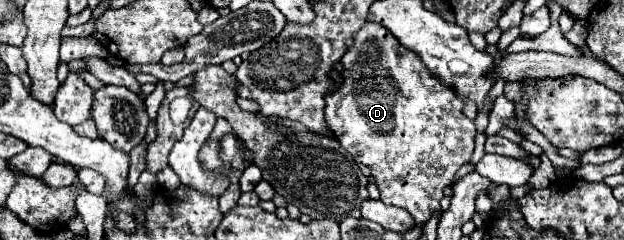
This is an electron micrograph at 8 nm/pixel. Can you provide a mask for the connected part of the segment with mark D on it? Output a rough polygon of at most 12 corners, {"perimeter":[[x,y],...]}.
{"perimeter":[[366,22],[324,98],[380,200],[424,224],[472,158],[456,92]]}

